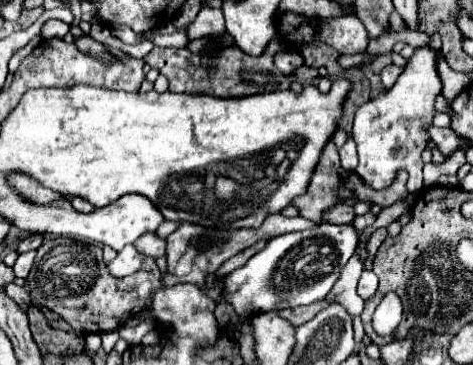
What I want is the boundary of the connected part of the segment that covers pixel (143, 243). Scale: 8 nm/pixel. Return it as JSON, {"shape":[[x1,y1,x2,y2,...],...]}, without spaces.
{"shape":[[145,234,135,242,137,250,151,256,151,258,161,258,165,256,165,240,161,240,157,234]]}

